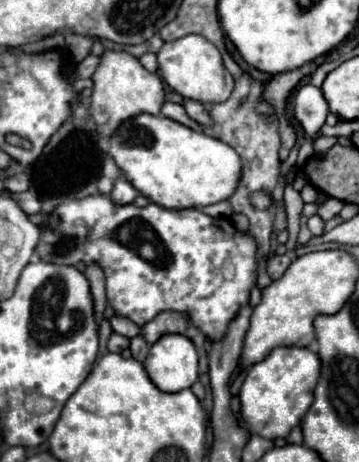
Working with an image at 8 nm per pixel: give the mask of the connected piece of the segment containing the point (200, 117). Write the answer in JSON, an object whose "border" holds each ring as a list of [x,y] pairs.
{"border":[[[184,100],[182,106],[184,106],[184,110],[188,112],[188,116],[192,120],[200,122],[202,126],[212,126],[212,118],[210,118],[210,114],[204,110],[204,106],[200,102],[196,102],[196,100]]]}

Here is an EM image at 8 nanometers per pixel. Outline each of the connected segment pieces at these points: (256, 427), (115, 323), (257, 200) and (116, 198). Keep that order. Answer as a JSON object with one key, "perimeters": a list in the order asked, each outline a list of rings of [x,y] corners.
{"perimeters":[[[[276,348],[262,362],[254,364],[240,388],[240,414],[250,434],[266,440],[286,438],[312,404],[312,390],[318,376],[320,358],[308,348]]],[[[112,316],[110,324],[112,324],[114,332],[118,332],[122,336],[128,336],[128,338],[134,338],[136,334],[140,334],[140,326],[136,326],[132,320],[128,320],[124,316]]],[[[256,192],[256,194],[252,194],[252,196],[250,196],[250,204],[252,204],[252,206],[256,206],[256,208],[260,208],[260,210],[264,210],[264,208],[268,208],[268,206],[276,204],[276,202],[272,200],[272,196],[270,196],[270,194],[266,194],[266,192]]],[[[118,178],[116,186],[114,186],[112,194],[110,194],[110,200],[114,204],[132,204],[136,196],[138,196],[138,192],[132,188],[132,184],[128,180],[124,180],[124,178]]]]}

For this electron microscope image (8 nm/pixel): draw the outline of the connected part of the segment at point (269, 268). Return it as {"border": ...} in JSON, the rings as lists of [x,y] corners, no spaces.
{"border":[[[274,254],[274,256],[268,258],[268,262],[266,262],[266,272],[268,272],[268,276],[270,276],[272,280],[280,278],[280,274],[284,274],[284,270],[290,266],[290,262],[292,262],[292,256],[290,256],[290,254],[282,254],[282,256]]]}

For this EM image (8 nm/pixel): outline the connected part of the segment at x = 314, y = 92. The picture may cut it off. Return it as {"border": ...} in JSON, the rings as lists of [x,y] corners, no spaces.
{"border":[[[304,84],[294,98],[294,116],[304,126],[305,138],[296,162],[297,166],[303,167],[306,160],[315,154],[312,138],[324,126],[328,116],[328,104],[322,90],[312,84]]]}

